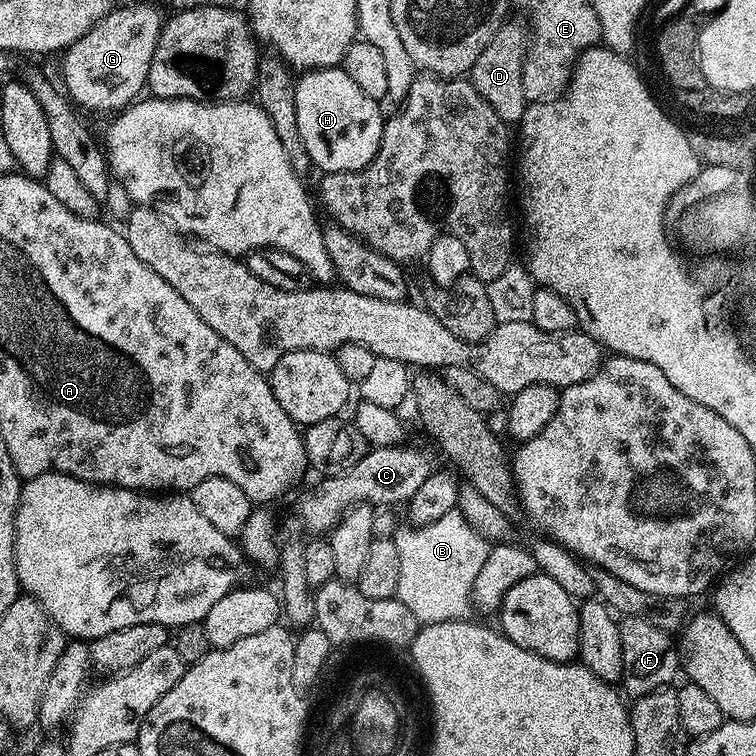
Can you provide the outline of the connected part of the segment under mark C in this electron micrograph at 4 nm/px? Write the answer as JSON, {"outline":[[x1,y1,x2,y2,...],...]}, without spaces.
{"outline":[[407,443,386,446,385,448,369,447,364,457,359,458,354,463,352,469,342,476,325,476,320,480,321,484,313,492,304,492,300,496,300,501,296,504,296,516,301,524,311,535,320,536,329,533,337,523,344,517,344,513,356,504,401,504,407,505,409,500,414,498,414,494,421,489,422,482,434,471,432,460,420,448,408,448]]}

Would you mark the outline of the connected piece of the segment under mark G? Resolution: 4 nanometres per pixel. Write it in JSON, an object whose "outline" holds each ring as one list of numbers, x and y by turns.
{"outline":[[128,4,125,8,123,8,123,6,113,8,112,12,106,14,91,30,86,34,82,34,82,36,75,40,69,48,64,49,62,59,64,59,65,85,63,84,63,87,66,89,67,95,71,97,81,109,89,108,92,112,108,112,107,114,116,114,127,108,129,104,133,103,133,101,145,91,148,83,148,75,150,74,150,62,154,58,154,46,158,46,158,38,160,37,160,31,164,28,164,22,165,17,163,15,160,16,159,10,152,4]]}

